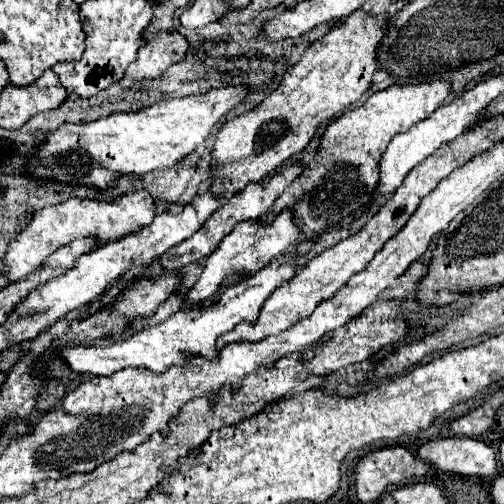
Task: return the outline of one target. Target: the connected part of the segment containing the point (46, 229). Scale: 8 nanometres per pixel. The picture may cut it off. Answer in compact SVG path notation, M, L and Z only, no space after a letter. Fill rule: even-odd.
M136 190L132 194L122 194L114 200L90 200L90 198L70 198L66 202L42 208L34 214L28 228L18 234L16 240L8 246L8 252L4 256L6 262L6 274L10 282L20 280L28 276L30 272L38 270L46 256L50 252L74 242L76 238L84 236L96 236L100 244L106 244L110 240L120 240L126 234L138 232L144 224L150 224L156 216L156 202L146 190Z

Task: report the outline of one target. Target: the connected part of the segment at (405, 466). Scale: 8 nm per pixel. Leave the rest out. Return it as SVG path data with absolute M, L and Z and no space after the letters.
M384 448L364 456L356 466L356 494L362 502L378 502L388 488L400 488L430 472L430 464L416 458L408 448Z

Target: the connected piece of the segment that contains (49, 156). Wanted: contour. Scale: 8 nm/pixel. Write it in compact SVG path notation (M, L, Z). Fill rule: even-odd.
M248 84L212 88L206 94L186 96L180 100L162 100L138 112L116 112L84 124L62 124L48 136L30 168L34 174L50 176L58 182L96 186L106 190L122 174L146 174L152 170L172 168L188 154L196 152L212 134L222 116L236 110L250 94Z

